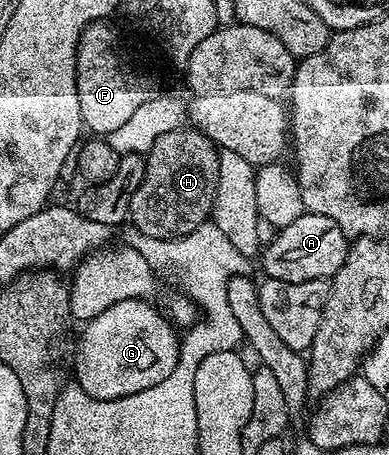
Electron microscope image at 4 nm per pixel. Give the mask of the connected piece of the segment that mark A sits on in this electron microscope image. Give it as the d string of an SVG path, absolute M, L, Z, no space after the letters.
M303 212L288 226L276 233L277 237L262 249L265 278L273 277L286 283L306 283L314 279L328 281L342 267L348 254L350 238L326 215Z

